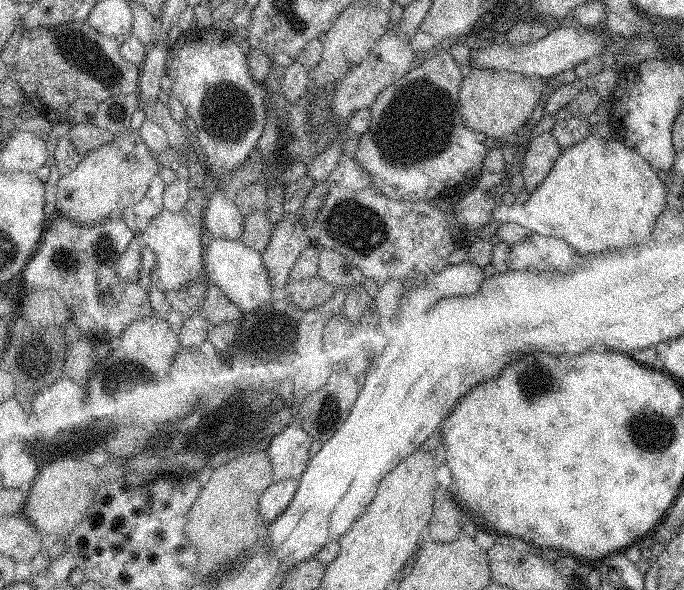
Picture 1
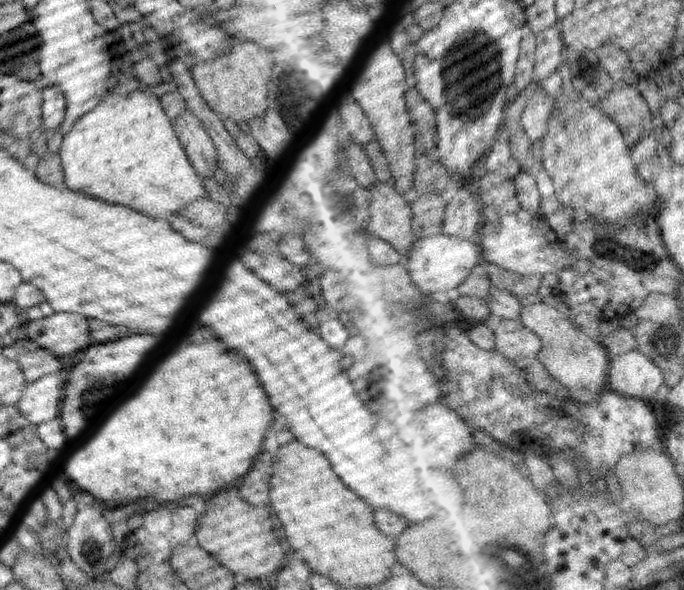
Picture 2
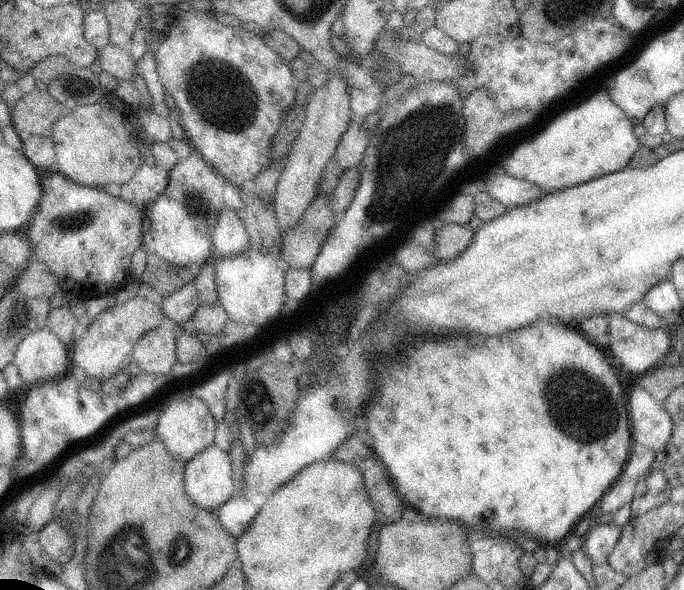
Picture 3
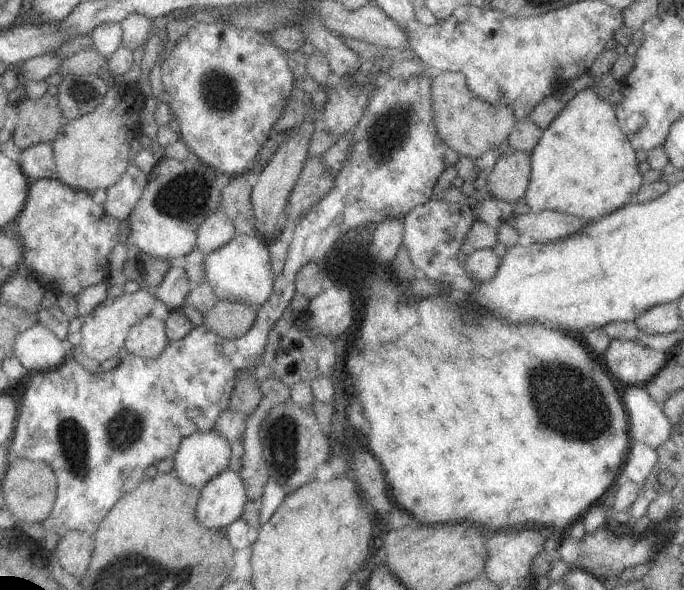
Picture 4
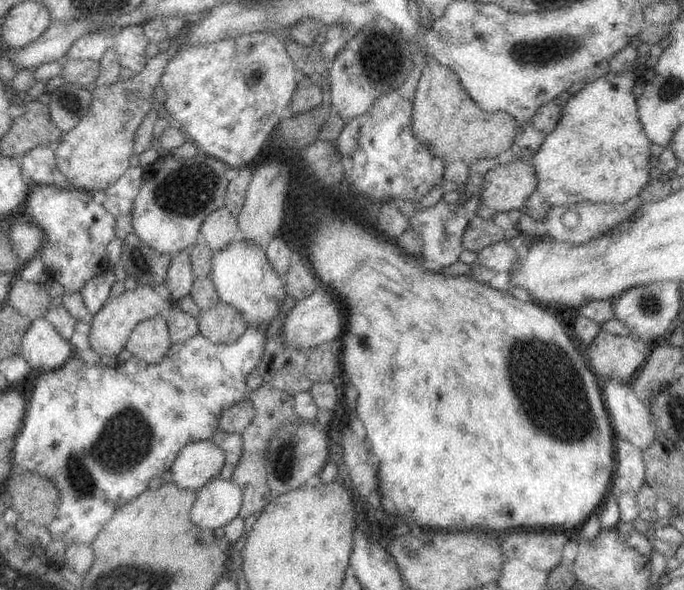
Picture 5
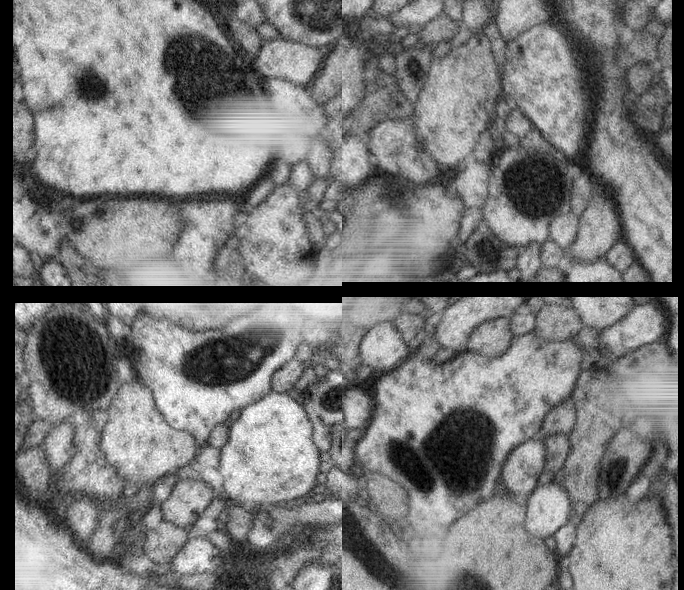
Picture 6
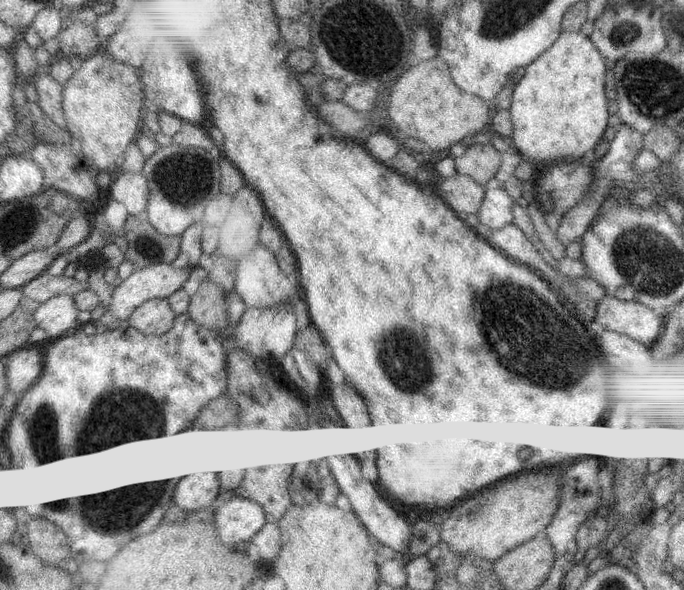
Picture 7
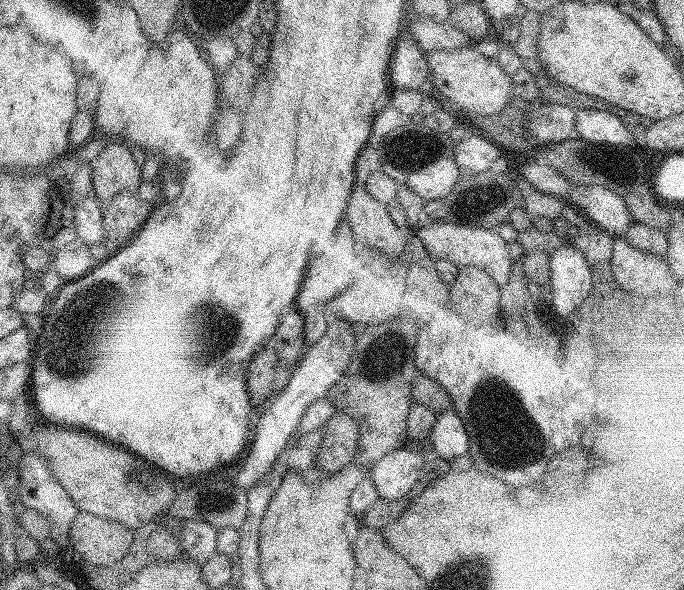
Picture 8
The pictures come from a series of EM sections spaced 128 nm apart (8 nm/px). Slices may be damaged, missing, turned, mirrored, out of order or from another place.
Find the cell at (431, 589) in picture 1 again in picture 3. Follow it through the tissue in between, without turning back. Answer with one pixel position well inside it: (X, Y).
(423, 557)

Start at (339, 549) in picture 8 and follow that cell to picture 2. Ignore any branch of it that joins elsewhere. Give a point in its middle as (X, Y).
(327, 526)

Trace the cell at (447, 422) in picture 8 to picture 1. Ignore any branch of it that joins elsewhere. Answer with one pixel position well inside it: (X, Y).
(292, 449)

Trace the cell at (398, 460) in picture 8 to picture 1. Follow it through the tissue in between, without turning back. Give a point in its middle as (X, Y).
(279, 497)

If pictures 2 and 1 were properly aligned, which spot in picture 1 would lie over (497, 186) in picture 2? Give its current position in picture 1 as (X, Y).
(198, 194)

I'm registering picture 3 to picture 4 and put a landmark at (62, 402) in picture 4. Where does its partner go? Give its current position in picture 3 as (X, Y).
(69, 414)

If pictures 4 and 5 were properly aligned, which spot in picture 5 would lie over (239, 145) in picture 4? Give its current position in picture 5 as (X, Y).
(239, 139)

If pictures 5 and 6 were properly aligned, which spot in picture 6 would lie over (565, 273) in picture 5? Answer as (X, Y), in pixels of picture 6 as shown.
(259, 569)

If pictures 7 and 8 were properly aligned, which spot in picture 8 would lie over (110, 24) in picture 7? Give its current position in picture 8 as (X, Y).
(448, 11)

